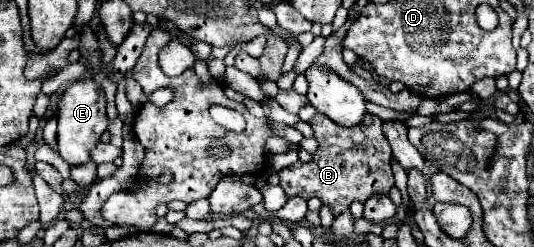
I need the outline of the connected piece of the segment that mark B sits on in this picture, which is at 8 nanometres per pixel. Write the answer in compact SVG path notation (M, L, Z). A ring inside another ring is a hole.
M316 113L309 124L318 141L316 153L312 153L310 163L296 163L278 173L280 187L286 197L302 197L312 199L318 197L324 205L328 205L338 217L348 211L352 201L364 203L372 195L388 193L394 187L394 177L390 169L390 145L382 133L382 121L372 115L372 123L362 123L356 127L342 127L330 121L326 115Z

